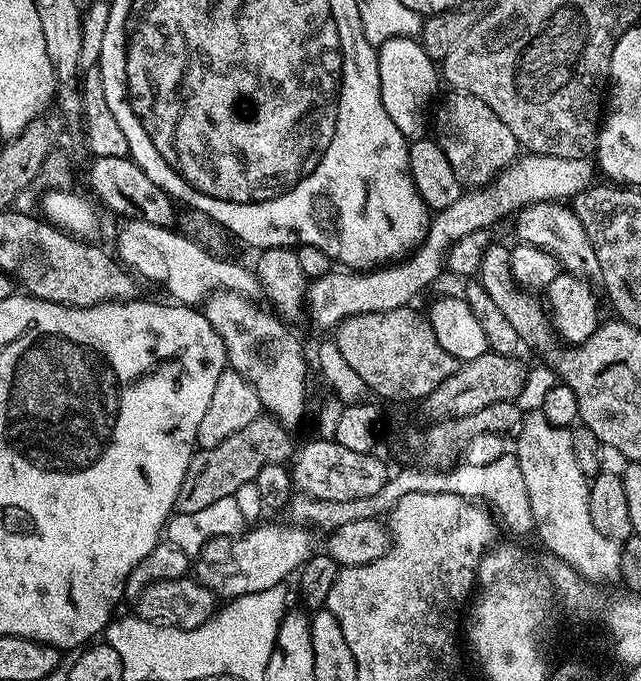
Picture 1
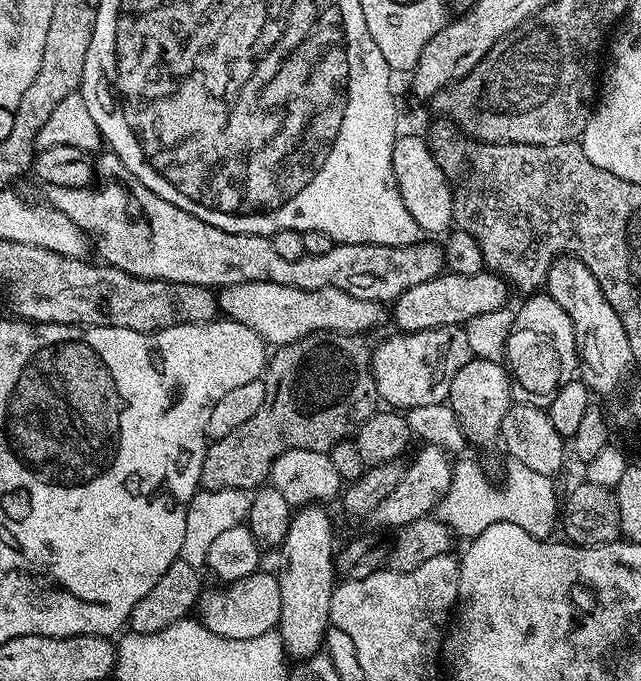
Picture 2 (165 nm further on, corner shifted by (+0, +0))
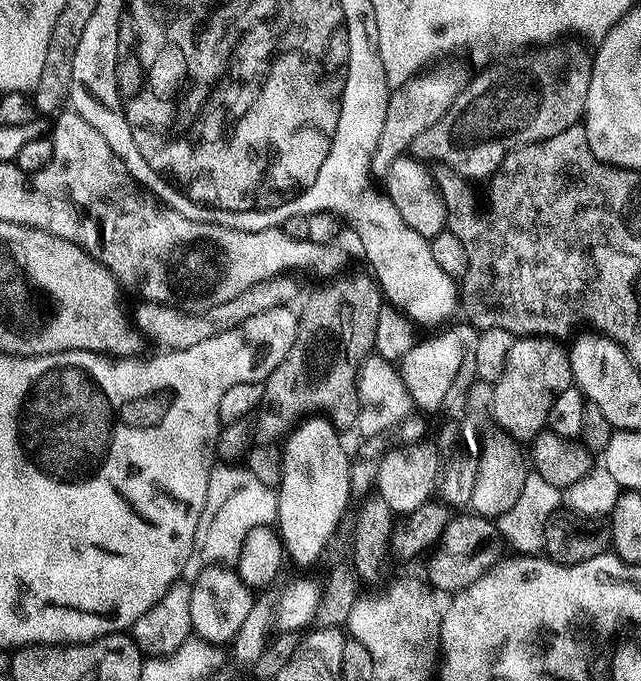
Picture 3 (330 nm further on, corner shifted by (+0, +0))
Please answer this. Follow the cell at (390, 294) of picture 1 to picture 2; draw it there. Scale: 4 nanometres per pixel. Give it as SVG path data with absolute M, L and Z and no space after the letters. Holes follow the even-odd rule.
M250 280L221 289L218 308L229 319L254 330L265 343L277 347L288 345L314 332L364 334L386 318L385 307L379 301L354 298L340 287L306 291L269 280Z

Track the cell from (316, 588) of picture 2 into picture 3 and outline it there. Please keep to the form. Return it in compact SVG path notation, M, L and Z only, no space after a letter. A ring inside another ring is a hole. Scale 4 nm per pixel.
M316 416L297 424L283 441L276 524L291 563L312 564L327 550L348 508L348 499L354 495L350 482L353 461L348 460L348 452L336 436L338 429L331 421Z

